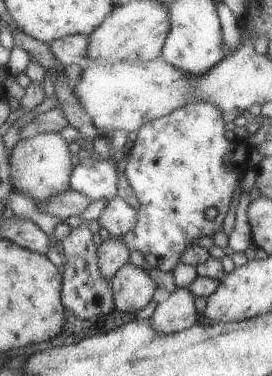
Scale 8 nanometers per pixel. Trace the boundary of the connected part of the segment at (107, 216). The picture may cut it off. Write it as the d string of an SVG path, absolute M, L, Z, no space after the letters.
M120 196L109 199L98 219L99 225L109 231L110 236L122 237L127 231L134 229L137 222L137 209L132 208Z

